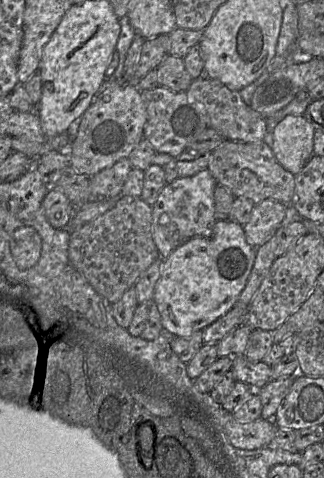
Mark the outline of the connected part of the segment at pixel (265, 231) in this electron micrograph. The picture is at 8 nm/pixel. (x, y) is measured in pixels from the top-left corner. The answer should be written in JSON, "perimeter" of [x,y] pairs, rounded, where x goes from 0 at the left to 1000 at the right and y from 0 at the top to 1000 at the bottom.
{"perimeter":[[[818,416],[787,427],[772,460],[750,471],[765,510],[799,517],[870,471],[883,431],[846,416]]]}

